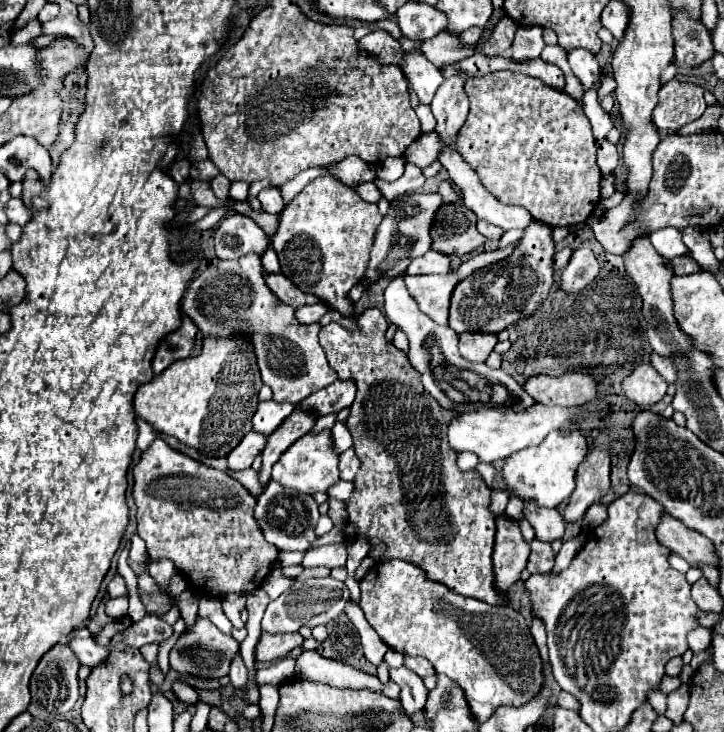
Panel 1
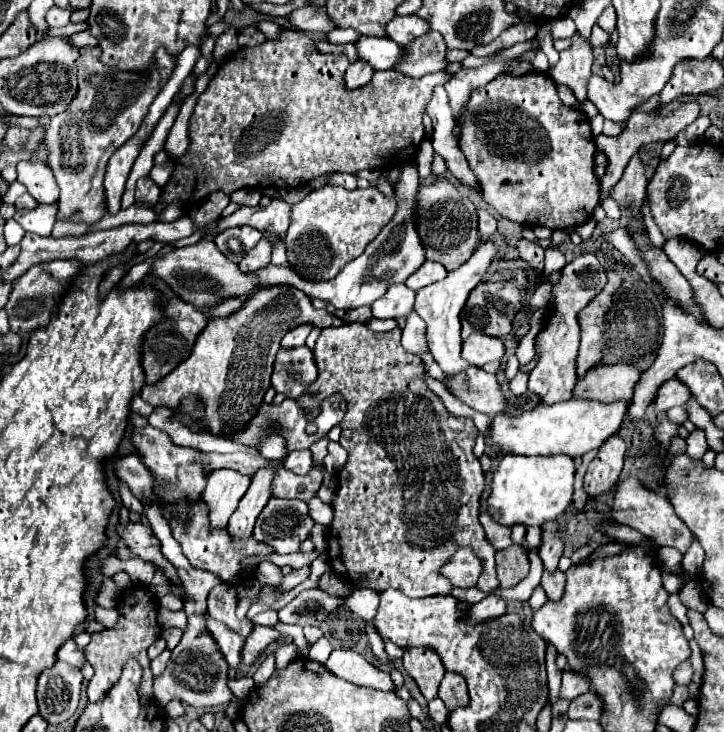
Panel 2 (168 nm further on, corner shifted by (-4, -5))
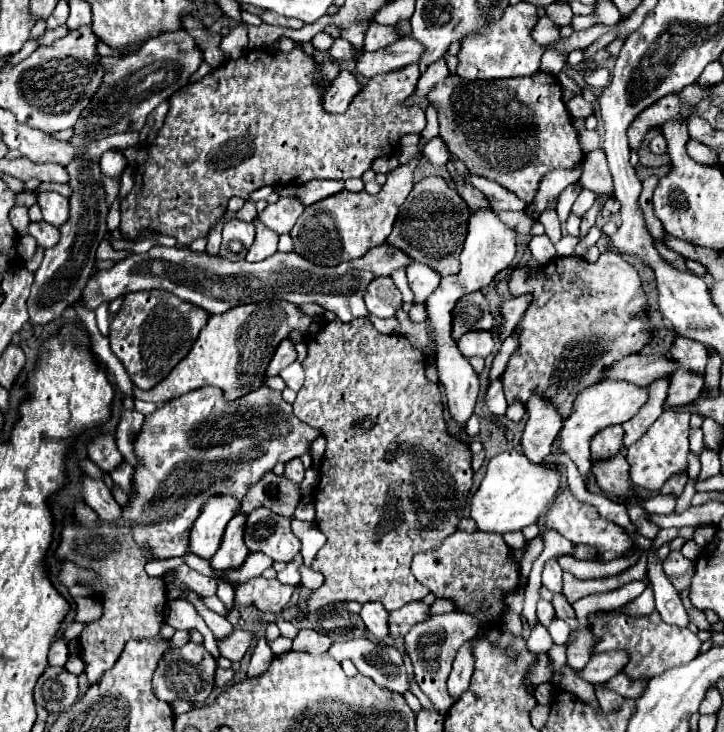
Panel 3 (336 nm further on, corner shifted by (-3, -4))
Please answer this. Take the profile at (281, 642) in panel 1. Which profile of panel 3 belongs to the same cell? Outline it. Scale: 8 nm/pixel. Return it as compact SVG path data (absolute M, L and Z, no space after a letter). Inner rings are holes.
M237 628L227 638L217 640L217 646L219 646L219 652L223 658L229 658L231 662L239 662L251 642L253 642L253 632Z

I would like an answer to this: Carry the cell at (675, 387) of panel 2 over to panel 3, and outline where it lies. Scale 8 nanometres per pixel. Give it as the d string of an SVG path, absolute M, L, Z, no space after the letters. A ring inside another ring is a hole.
M679 368L673 376L671 376L671 382L669 382L669 392L667 392L667 402L665 406L669 408L679 408L679 406L685 406L693 400L697 400L703 392L703 376L695 374L693 370L689 368Z

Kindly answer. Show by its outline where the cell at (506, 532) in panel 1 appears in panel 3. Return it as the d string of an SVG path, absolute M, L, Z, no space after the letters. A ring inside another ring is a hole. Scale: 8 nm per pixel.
M449 612L449 614L439 614L439 616L431 616L429 620L413 626L407 634L405 634L405 652L409 654L413 668L415 668L415 680L419 684L419 688L423 690L423 694L429 696L429 700L433 702L433 706L445 714L453 700L447 692L447 676L451 672L451 664L455 658L455 652L461 644L465 644L467 640L473 640L477 634L485 632L477 620L473 620L469 614L457 614L457 612Z

